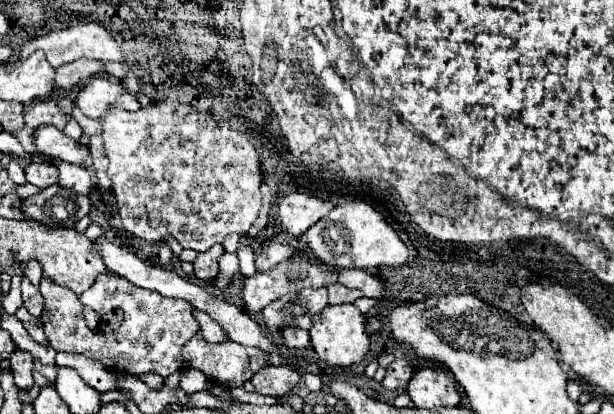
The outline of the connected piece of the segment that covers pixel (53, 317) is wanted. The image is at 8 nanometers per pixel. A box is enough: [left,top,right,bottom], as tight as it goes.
[40,272,198,378]

